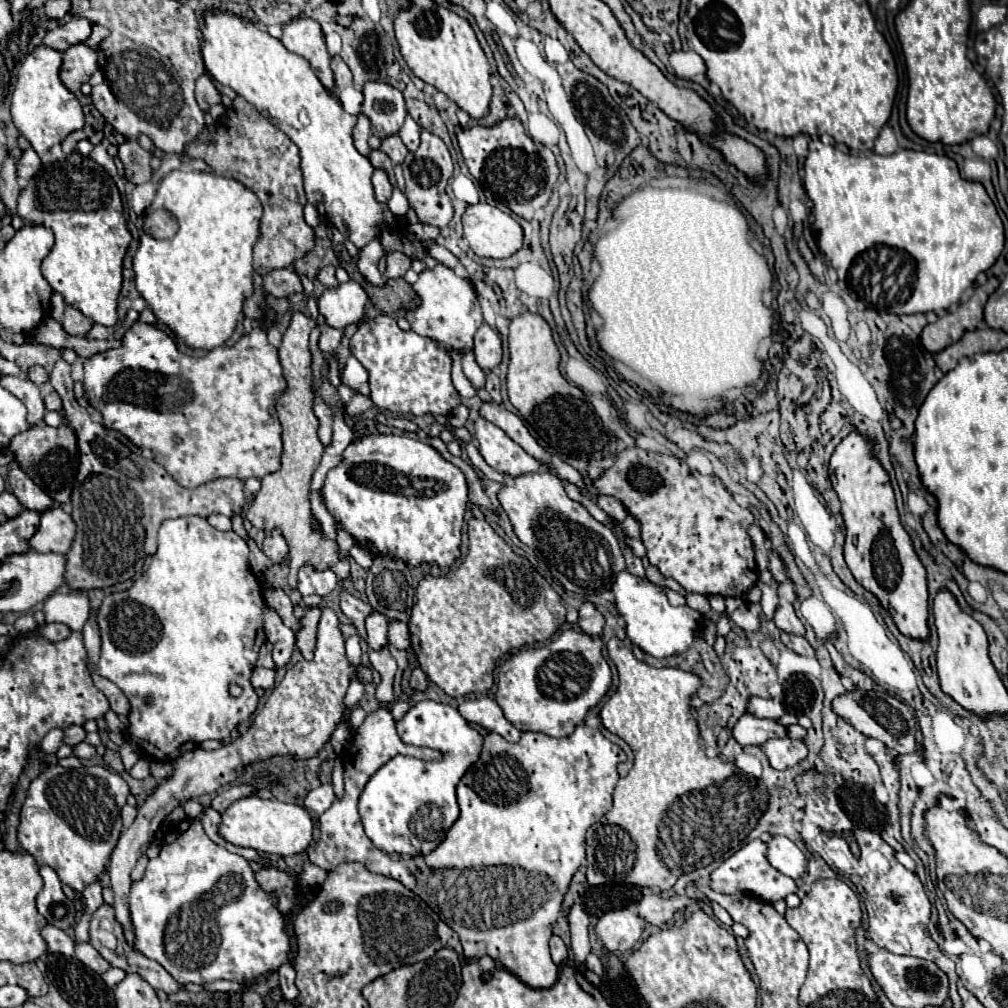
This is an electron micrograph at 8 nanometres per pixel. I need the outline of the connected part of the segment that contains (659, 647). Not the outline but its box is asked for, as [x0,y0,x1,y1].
[613,571,703,659]

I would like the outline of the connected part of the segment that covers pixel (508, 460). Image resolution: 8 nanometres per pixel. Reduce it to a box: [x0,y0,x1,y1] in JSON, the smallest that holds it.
[475,417,539,477]

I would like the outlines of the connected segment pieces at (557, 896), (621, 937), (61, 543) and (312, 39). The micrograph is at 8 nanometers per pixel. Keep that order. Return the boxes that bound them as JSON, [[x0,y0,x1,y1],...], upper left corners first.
[[309,707,627,987],[595,906,645,953],[31,507,77,553],[281,17,333,89]]

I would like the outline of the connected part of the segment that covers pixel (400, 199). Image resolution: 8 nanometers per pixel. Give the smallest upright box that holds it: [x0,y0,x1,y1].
[388,187,410,216]

